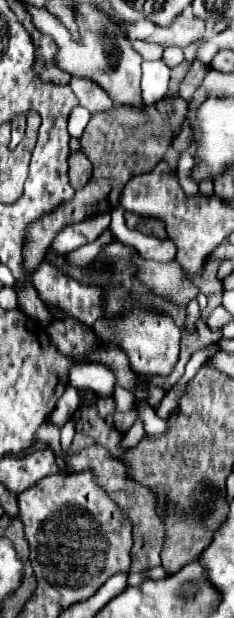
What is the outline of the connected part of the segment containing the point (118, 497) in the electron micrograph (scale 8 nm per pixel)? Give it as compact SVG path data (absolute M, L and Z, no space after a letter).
M92 444L90 448L82 450L80 454L66 456L66 466L68 466L70 474L72 472L82 472L82 470L94 472L94 476L98 478L98 486L102 486L106 490L106 494L116 502L116 506L126 514L126 518L132 526L132 540L134 540L134 546L130 550L130 558L132 558L130 574L158 566L160 564L160 550L162 550L162 542L164 542L164 526L160 526L160 516L156 514L154 494L148 488L144 488L144 486L136 484L134 480L130 480L126 476L124 462L114 458L100 444Z

